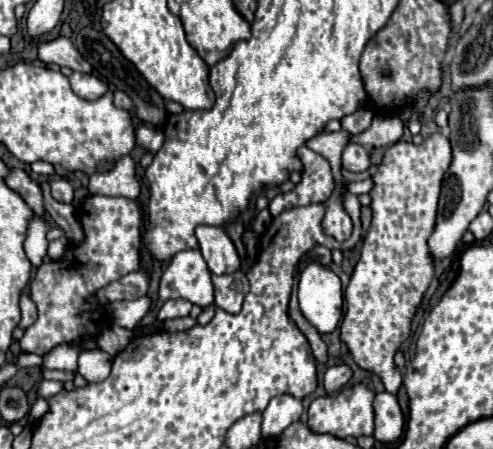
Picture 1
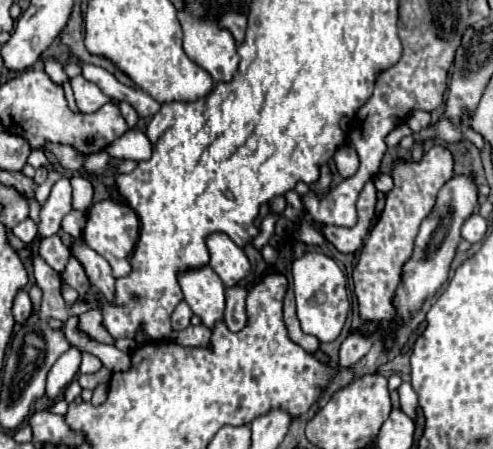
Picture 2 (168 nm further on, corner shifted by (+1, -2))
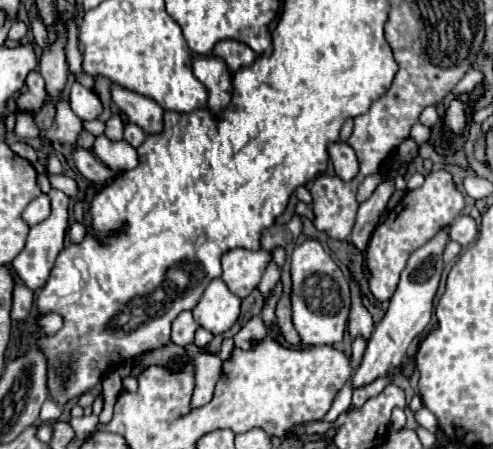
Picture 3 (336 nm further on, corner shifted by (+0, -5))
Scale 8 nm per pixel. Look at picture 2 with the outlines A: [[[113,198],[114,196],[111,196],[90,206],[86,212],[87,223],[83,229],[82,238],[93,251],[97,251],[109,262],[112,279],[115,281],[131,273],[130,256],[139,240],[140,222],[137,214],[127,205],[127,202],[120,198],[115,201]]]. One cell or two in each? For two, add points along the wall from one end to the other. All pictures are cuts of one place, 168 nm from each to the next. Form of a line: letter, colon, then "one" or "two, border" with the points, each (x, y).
A: one

